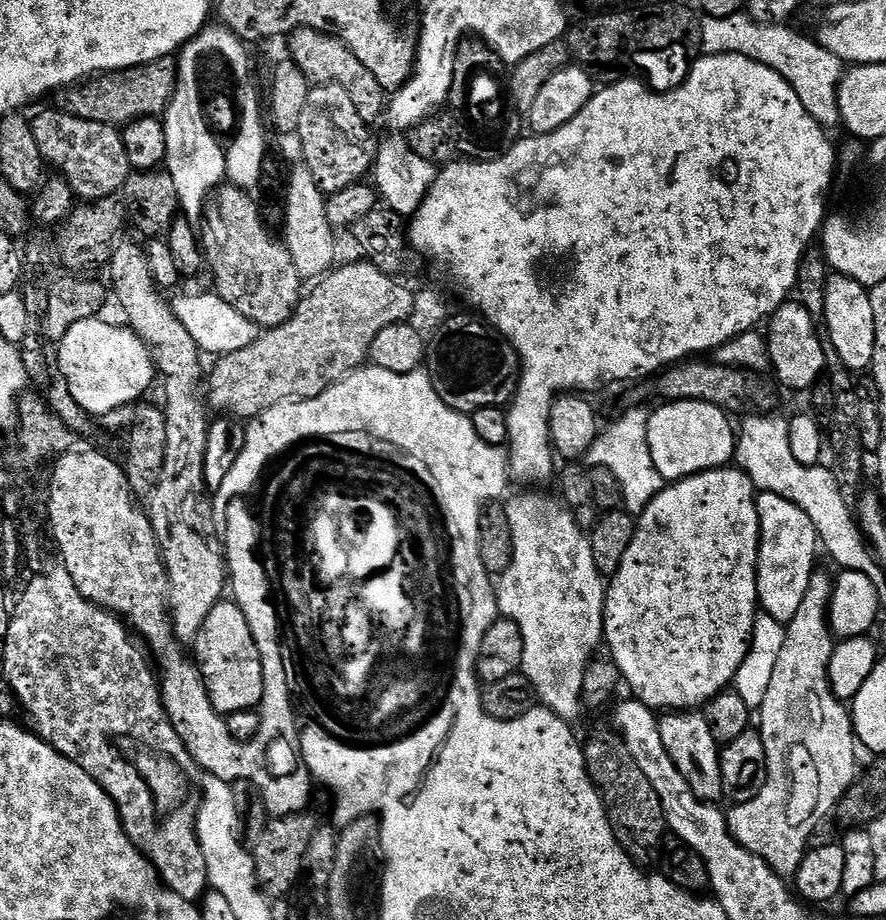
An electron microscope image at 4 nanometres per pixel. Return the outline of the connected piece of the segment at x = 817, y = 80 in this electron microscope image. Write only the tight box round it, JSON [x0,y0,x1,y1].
[748,24,846,130]

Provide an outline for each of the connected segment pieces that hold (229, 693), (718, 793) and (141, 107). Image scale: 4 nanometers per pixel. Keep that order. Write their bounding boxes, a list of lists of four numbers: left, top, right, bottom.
[[190,598,263,712],[659,710,725,803],[58,56,177,126]]

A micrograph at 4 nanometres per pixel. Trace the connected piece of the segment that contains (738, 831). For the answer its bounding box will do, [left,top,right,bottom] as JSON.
[727,571,858,877]

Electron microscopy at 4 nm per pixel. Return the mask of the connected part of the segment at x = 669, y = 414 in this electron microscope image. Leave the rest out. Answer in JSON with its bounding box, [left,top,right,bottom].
[647,400,736,482]

